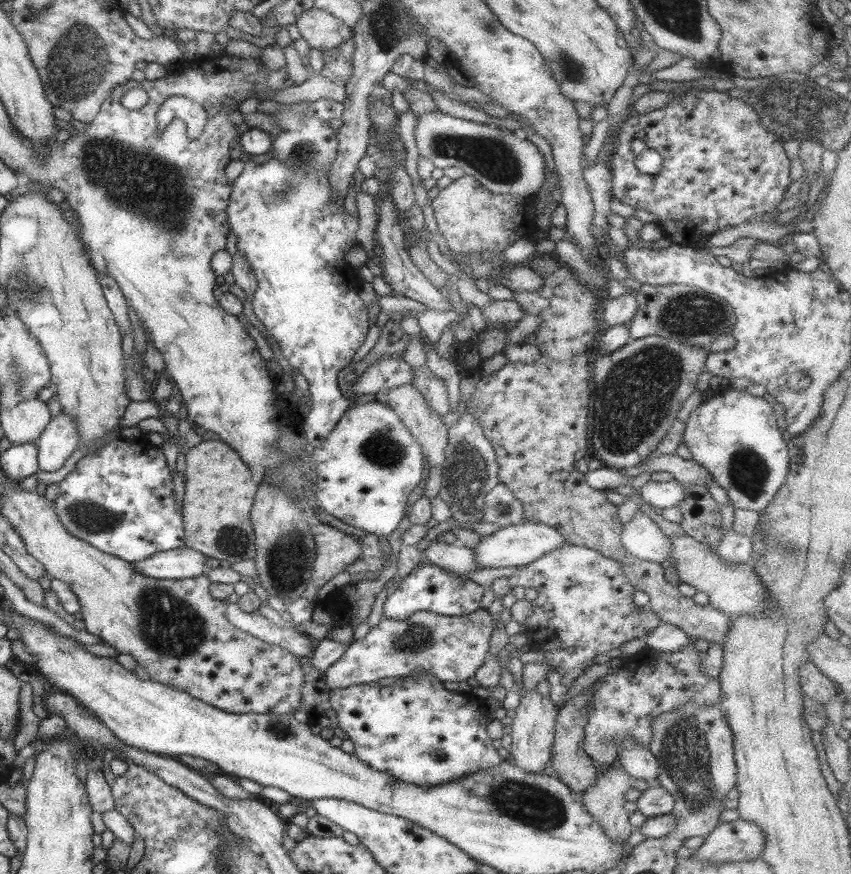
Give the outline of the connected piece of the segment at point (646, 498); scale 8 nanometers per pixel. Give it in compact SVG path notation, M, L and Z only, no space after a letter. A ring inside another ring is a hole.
M676 479L668 482L648 481L640 490L643 502L646 502L653 508L672 508L679 506L685 497L685 488L683 483Z

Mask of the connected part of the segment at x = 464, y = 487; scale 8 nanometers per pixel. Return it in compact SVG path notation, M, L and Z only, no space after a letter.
M464 413L456 422L448 425L449 443L446 447L446 458L442 466L442 488L439 497L448 503L451 517L458 521L459 528L468 529L471 524L481 522L485 496L499 483L499 464L492 444L486 438L478 419L470 413Z

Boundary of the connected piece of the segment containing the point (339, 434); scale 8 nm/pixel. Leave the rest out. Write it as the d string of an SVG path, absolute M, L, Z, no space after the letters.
M378 400L356 404L352 408L350 406L326 442L316 448L309 448L309 451L315 473L314 490L322 510L377 537L387 537L398 530L398 524L405 517L408 496L426 476L426 466L417 440L412 438L394 409L386 407Z

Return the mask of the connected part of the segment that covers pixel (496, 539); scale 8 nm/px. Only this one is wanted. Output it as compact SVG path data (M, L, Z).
M524 521L520 524L500 528L492 535L483 536L481 542L472 549L476 562L481 568L506 568L526 566L545 554L552 553L565 544L564 535L553 526Z

